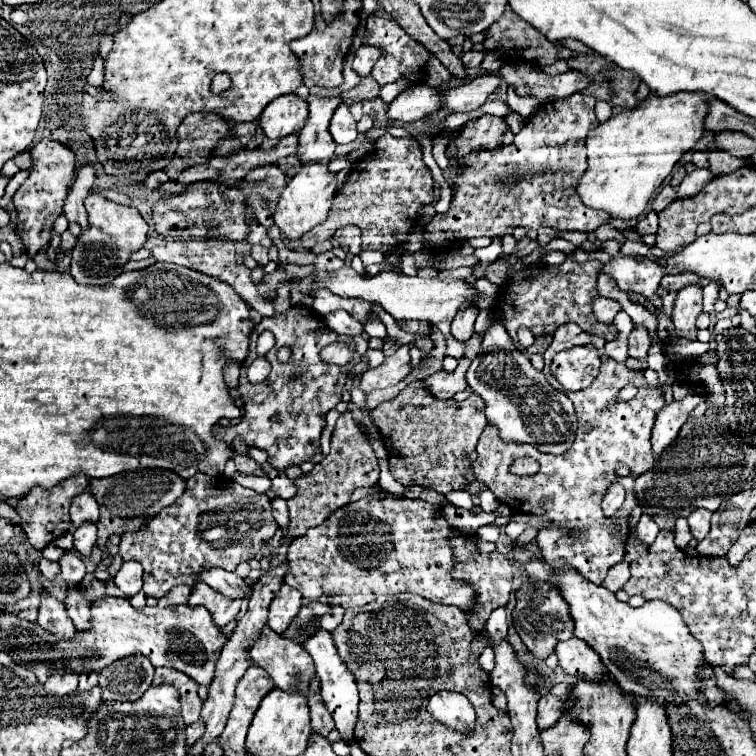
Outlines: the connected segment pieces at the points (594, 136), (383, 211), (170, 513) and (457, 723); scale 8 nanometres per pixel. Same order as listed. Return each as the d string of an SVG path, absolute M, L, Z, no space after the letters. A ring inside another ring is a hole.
M678 92L666 98L646 98L636 108L612 116L588 134L588 170L582 174L576 192L588 208L604 210L612 218L636 220L652 194L662 186L680 156L694 148L704 132L706 96Z
M384 132L376 140L376 150L372 156L358 160L342 190L334 196L330 214L326 222L318 224L306 232L300 244L310 250L314 244L330 240L334 230L340 226L354 224L362 230L362 250L390 252L404 244L408 232L412 230L418 210L434 200L432 174L422 162L422 148L414 138L396 138Z
M222 480L220 484L212 486L212 496L208 496L208 500L196 498L184 492L172 506L158 512L156 518L152 518L142 530L124 532L120 536L122 538L120 556L122 560L134 558L144 566L144 588L142 590L146 592L146 596L160 598L172 586L178 586L178 584L186 584L192 588L196 584L192 574L204 568L218 566L224 570L234 570L240 562L246 562L252 556L256 556L260 552L260 544L268 542L274 536L276 528L278 524L272 518L270 498L266 494L258 494L250 488L242 488L240 484L230 482L230 480Z
M440 690L428 702L428 714L442 726L454 728L460 734L472 732L476 714L470 700L460 692Z

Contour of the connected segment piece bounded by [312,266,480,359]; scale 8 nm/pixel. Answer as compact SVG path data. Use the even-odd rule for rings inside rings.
M346 266L336 272L318 272L312 290L316 290L316 288L330 288L330 292L334 292L342 298L362 298L368 302L376 302L398 320L430 322L446 338L446 355L458 359L464 356L465 345L450 334L450 322L462 304L476 304L480 298L474 284L466 284L464 280L458 280L458 278L446 278L446 280L420 278L420 276L408 278L398 272L380 272L378 276L360 276L352 268L346 268Z

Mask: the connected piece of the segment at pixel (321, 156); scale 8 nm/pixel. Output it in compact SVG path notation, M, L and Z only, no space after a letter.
M308 96L310 116L306 126L300 130L300 154L298 158L302 162L320 162L320 160L332 160L336 142L330 136L330 118L332 112L340 106L340 96L334 98L320 98L320 96Z

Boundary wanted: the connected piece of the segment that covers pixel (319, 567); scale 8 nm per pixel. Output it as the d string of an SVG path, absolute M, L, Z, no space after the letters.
M364 496L338 508L324 524L308 528L304 536L290 542L290 572L284 582L304 598L328 606L356 608L380 596L412 592L430 602L454 604L472 616L478 604L474 584L452 576L454 552L450 540L454 534L456 530L448 526L438 504L394 496L382 500Z

